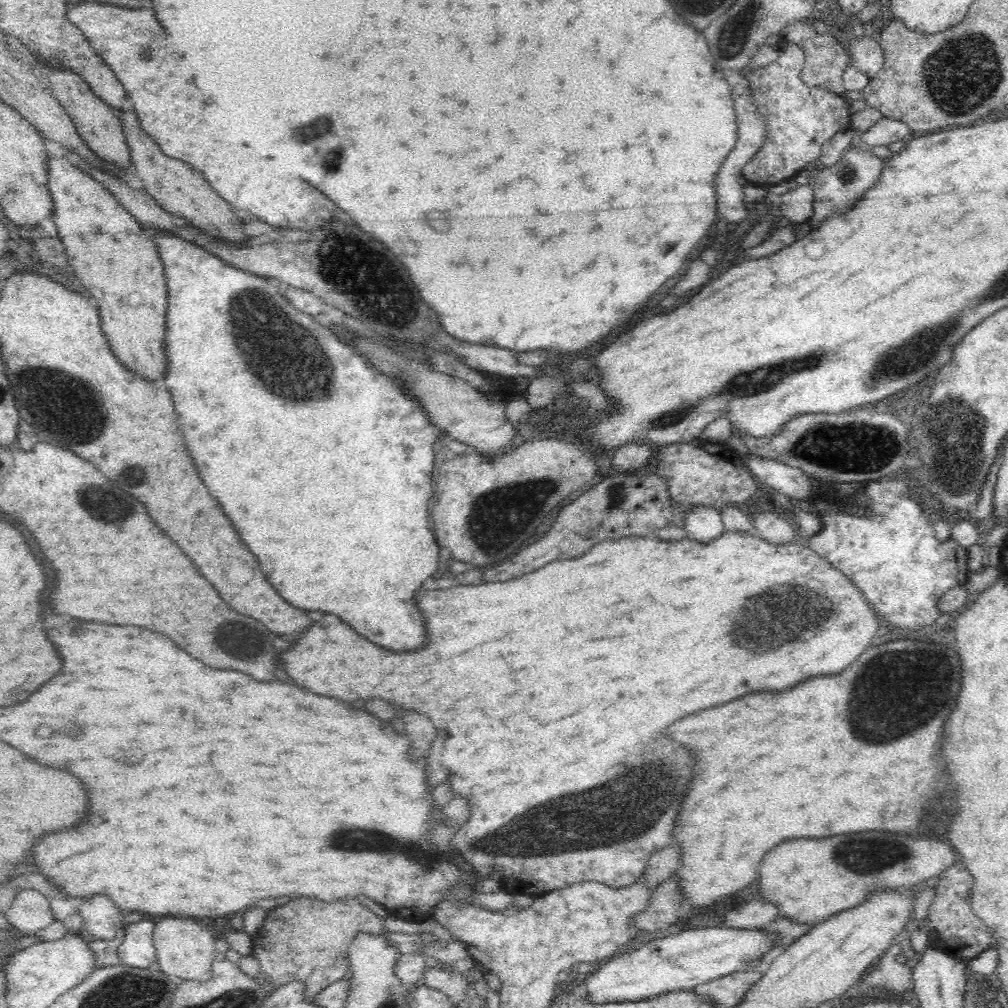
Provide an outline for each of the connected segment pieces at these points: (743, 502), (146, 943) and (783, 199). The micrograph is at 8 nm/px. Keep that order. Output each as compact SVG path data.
M704 441L674 443L655 448L652 455L658 459L656 474L666 477L666 484L669 486L668 494L672 497L672 501L675 500L679 503L684 514L686 511L697 506L712 507L718 512L721 512L726 505L738 506L746 512L751 513L758 509L756 505L747 505L750 502L750 498L754 496L756 497L756 502L758 502L761 498L764 500L767 497L767 489L758 482L749 469L733 464L730 458L717 451L720 448L721 446L718 443L711 446L711 444Z
M141 920L129 924L125 928L125 936L118 957L122 964L134 968L148 968L156 962L156 949L154 948L154 926L152 920Z
M799 184L796 188L778 196L779 209L784 218L790 223L808 221L813 213L813 187L809 184Z

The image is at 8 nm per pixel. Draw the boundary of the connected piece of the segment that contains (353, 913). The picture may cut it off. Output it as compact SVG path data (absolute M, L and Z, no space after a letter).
M293 896L292 899L285 905L280 907L275 907L274 910L270 910L262 924L260 931L253 936L252 940L252 952L248 955L252 955L258 959L258 964L260 965L260 972L265 982L270 980L270 983L278 988L279 986L288 984L292 981L304 981L304 987L306 987L306 999L309 1001L315 1001L318 992L322 992L322 989L328 988L328 985L335 983L337 980L342 980L349 977L350 973L350 963L348 960L349 946L352 944L354 937L359 932L368 932L372 934L380 934L385 932L384 928L384 918L376 915L374 912L370 911L368 907L363 906L355 898L342 898L342 900L336 900L336 902L322 902L321 900L316 900L315 898L302 898Z

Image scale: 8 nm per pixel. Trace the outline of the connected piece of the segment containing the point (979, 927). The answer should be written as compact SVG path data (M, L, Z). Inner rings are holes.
M962 860L952 865L939 876L935 897L929 906L926 919L922 922L913 922L913 926L921 928L929 936L929 946L935 944L938 948L948 949L954 956L968 963L976 956L980 956L984 950L994 948L996 938L972 908L970 900L974 884L972 874L965 868Z

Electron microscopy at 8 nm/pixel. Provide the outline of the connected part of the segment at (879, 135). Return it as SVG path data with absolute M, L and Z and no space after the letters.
M883 116L866 132L855 135L855 145L887 146L897 140L906 141L911 131L906 123Z

